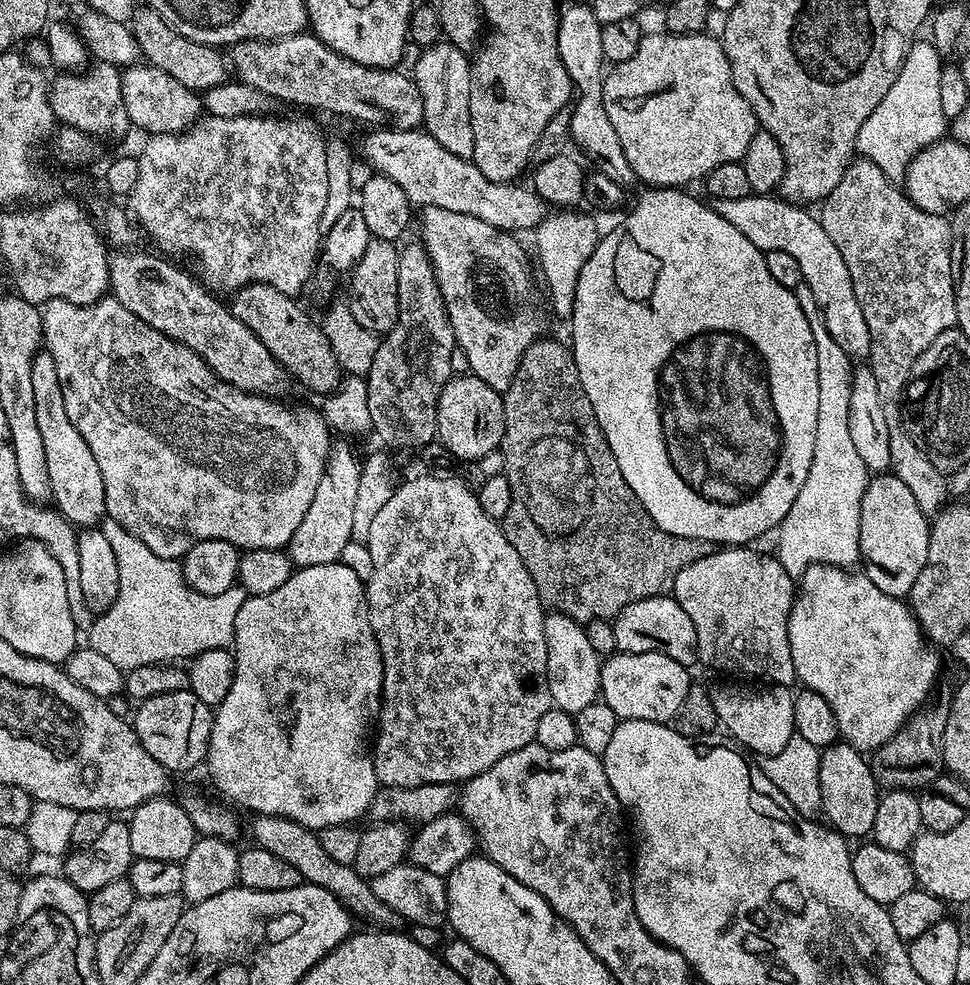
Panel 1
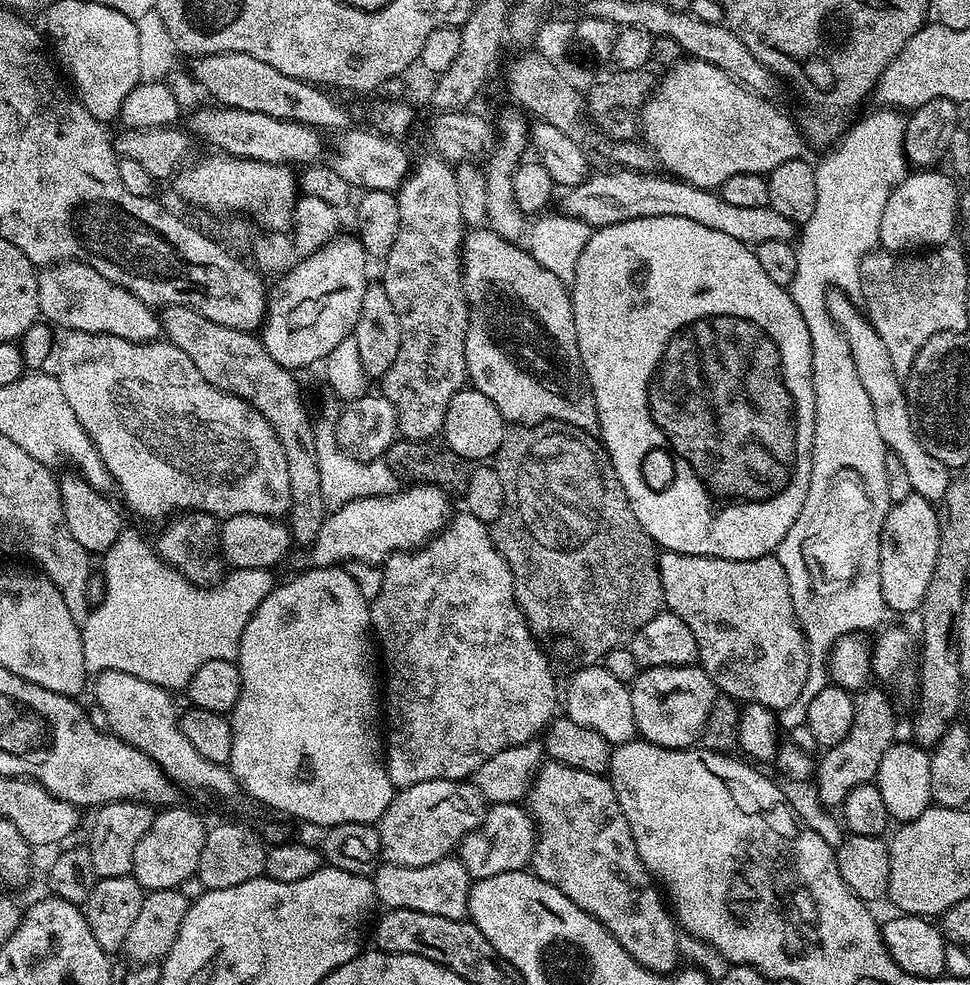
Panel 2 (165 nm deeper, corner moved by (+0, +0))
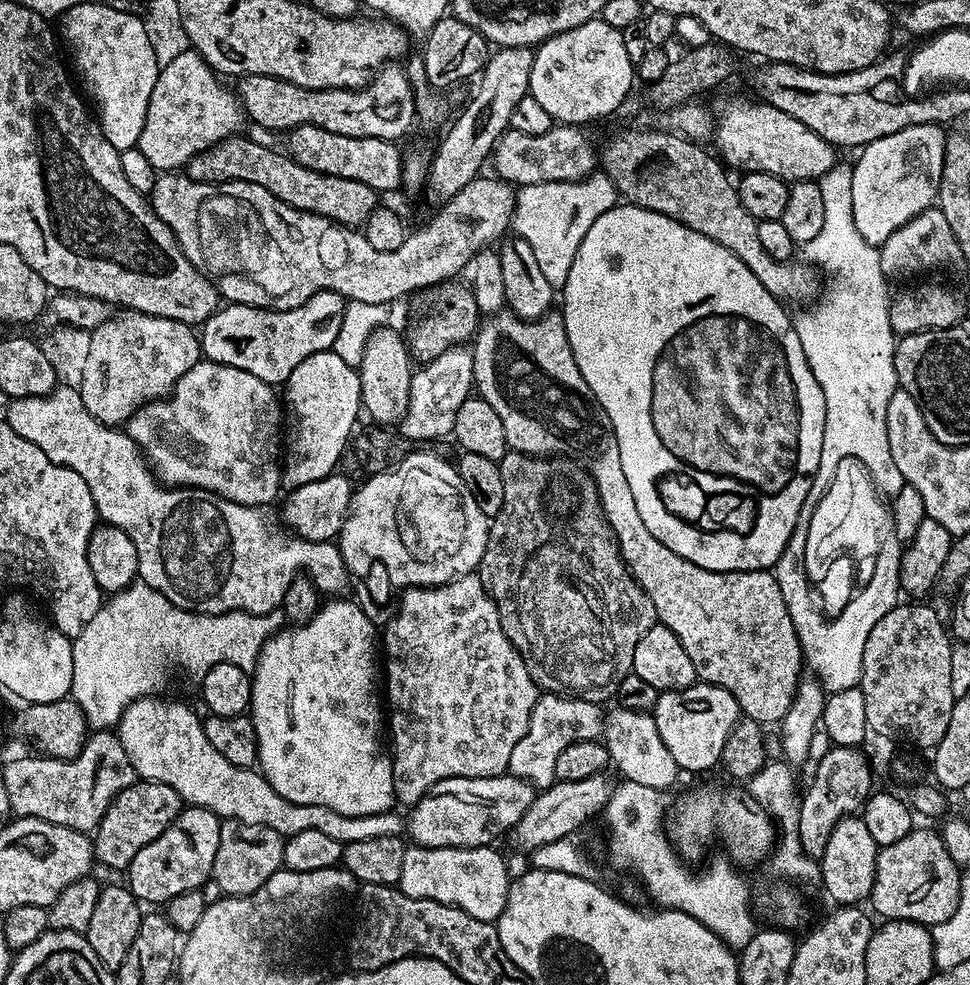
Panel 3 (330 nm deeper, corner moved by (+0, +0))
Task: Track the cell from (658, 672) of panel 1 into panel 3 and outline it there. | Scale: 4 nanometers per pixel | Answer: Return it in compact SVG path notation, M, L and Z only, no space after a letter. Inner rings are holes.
M703 682L682 690L659 693L651 714L654 726L658 726L658 735L666 750L670 750L670 758L674 758L677 769L684 771L685 768L688 772L704 772L707 768L717 767L726 738L730 738L730 732L742 719L738 702L730 690Z

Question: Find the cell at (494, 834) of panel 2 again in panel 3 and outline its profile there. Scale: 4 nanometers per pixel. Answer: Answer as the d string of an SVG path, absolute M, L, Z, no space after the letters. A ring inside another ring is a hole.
M607 775L591 776L590 778L581 778L579 782L566 782L565 780L557 780L555 784L543 789L537 793L537 796L530 806L530 810L526 810L526 814L522 814L522 818L517 822L511 830L510 839L524 851L524 854L531 854L536 848L546 846L550 842L558 842L559 840L569 839L587 820L592 820L603 813L604 808L608 805L608 800L612 797L613 781L607 780Z

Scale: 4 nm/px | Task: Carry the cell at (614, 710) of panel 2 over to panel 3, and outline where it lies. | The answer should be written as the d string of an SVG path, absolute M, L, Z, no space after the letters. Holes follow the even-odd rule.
M619 706L613 707L613 712L609 711L604 717L604 735L602 737L602 743L608 747L608 759L610 761L611 767L617 768L621 773L619 774L623 779L629 780L630 782L638 782L642 786L654 786L655 788L661 790L668 790L668 787L676 780L676 775L678 775L678 769L674 758L670 758L670 750L666 750L666 745L662 743L662 737L658 735L658 726L654 726L654 718L651 712L639 712L638 710L626 710Z

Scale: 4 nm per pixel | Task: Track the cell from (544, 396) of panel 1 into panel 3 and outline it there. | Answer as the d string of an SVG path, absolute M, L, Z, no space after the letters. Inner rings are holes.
M508 451L500 461L500 473L502 474L502 486L506 486L506 498L502 502L502 510L496 516L491 517L488 525L488 541L486 542L486 554L482 554L482 562L478 569L478 575L482 586L490 594L490 598L496 604L498 618L502 622L502 630L506 638L520 652L520 657L526 662L526 670L530 670L530 678L534 678L537 689L544 692L557 692L560 696L573 696L579 700L594 700L605 702L615 697L622 678L629 676L634 662L634 646L638 646L642 634L650 630L650 626L658 623L654 602L638 586L638 582L630 574L625 566L620 553L620 547L616 536L612 532L608 519L604 517L604 511L600 508L600 499L596 493L596 483L591 476L579 474L575 476L568 464L563 464L560 458L537 458L527 456L525 452Z

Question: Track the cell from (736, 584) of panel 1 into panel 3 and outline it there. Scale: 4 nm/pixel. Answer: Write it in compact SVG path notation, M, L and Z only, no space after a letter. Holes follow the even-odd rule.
M501 310L489 315L477 327L470 351L474 362L475 391L494 406L511 451L525 452L527 456L537 458L573 452L584 463L583 471L596 483L600 508L616 536L625 566L638 586L646 590L650 602L654 602L657 621L678 634L678 642L682 642L686 654L690 654L690 662L694 662L697 677L703 683L730 690L747 719L765 726L779 725L794 702L796 688L802 679L800 671L805 671L806 661L775 575L763 568L749 572L715 572L694 566L694 562L686 562L686 558L674 554L670 546L662 546L662 542L646 530L646 522L642 522L642 514L638 514L638 505L634 503L630 482L626 482L626 474L622 471L618 438L606 410L590 386L586 386L578 362L574 362L563 315L553 310L539 320L520 320L513 312Z

